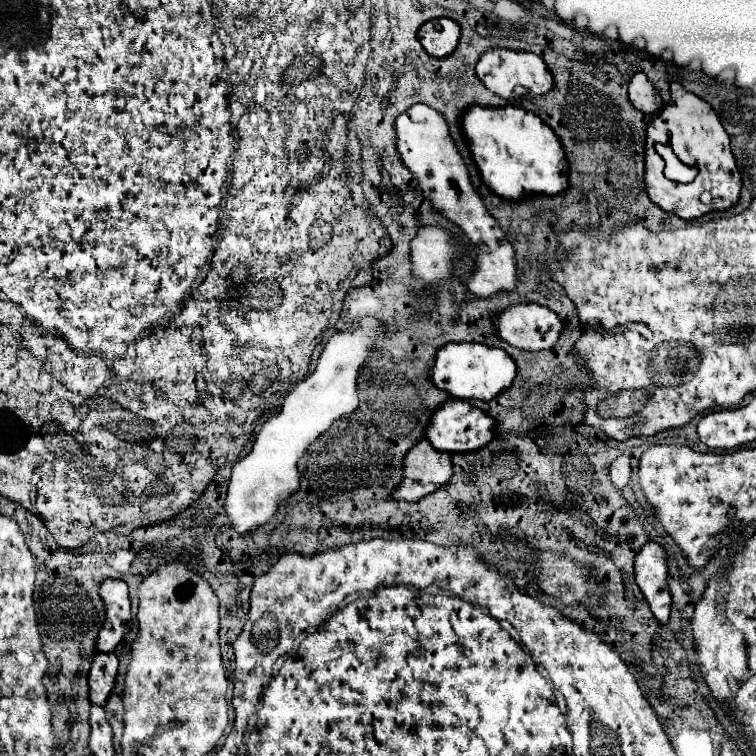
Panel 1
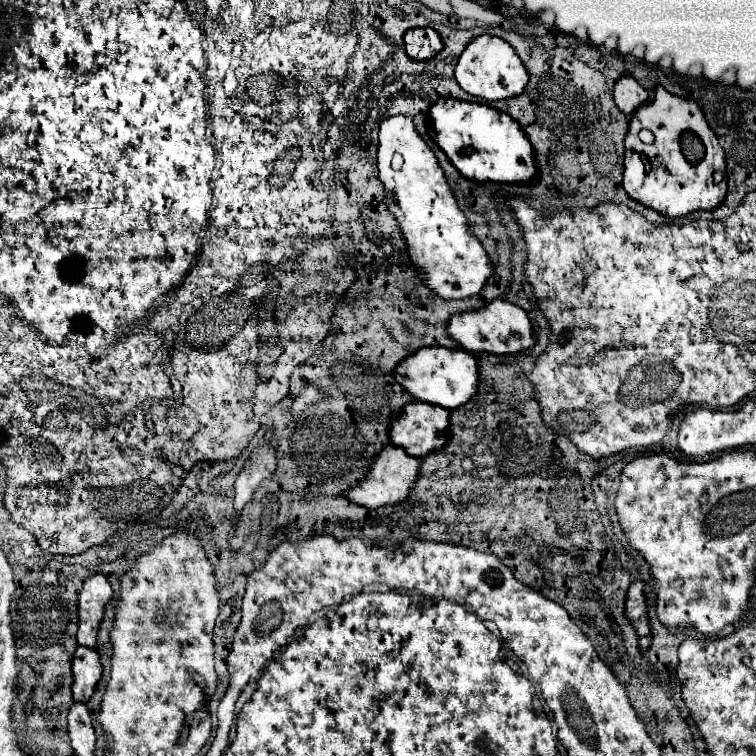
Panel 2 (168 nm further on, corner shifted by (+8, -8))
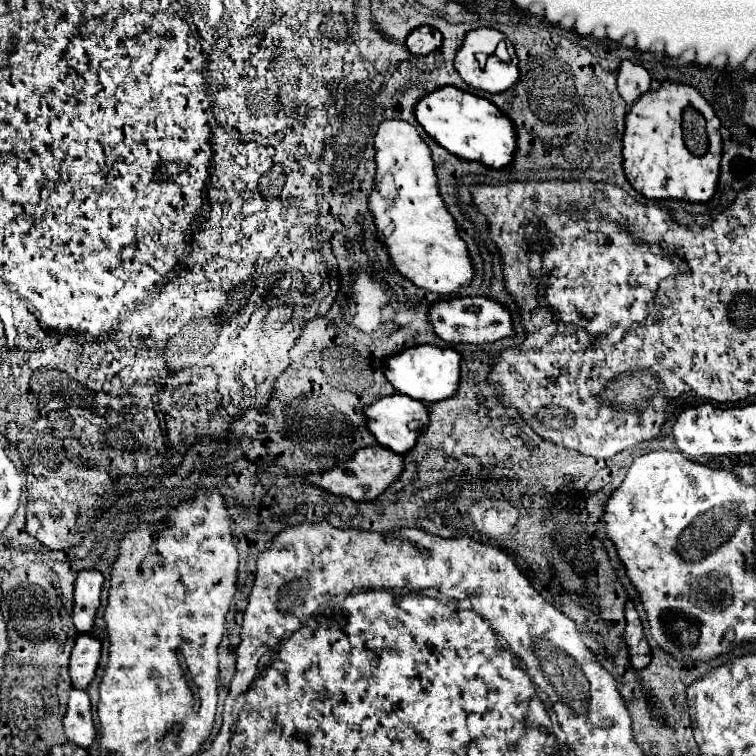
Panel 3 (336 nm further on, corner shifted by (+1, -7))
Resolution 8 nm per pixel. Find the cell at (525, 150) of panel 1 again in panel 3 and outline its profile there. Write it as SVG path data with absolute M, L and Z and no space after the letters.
M447 85L425 95L417 103L415 115L427 135L459 159L477 161L491 169L509 167L515 159L515 125L483 97Z

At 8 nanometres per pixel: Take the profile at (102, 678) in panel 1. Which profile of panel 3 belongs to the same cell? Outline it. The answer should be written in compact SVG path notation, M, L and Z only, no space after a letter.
M79 633L75 647L71 651L71 661L69 661L69 675L75 689L85 691L89 687L89 683L95 677L99 659L101 659L99 639L89 633Z

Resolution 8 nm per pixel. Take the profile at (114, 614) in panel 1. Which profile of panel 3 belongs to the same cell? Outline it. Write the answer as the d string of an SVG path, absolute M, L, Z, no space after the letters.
M95 569L81 571L75 581L75 605L73 605L73 623L79 633L91 633L95 625L95 615L101 605L103 575Z

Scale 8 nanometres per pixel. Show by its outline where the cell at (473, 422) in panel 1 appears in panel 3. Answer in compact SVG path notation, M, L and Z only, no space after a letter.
M407 395L383 397L377 403L363 409L367 417L367 429L379 445L403 455L417 445L419 431L409 427L409 421L427 421L429 409L423 401Z

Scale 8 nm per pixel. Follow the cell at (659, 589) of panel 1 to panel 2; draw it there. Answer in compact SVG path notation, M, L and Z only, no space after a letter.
M632 582L626 594L626 618L634 626L638 634L638 648L644 652L650 646L650 624L646 614L646 602L644 602L644 582Z

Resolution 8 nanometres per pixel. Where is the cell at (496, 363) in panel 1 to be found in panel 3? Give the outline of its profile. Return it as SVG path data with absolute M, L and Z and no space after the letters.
M417 345L417 347L405 349L393 359L387 359L383 371L385 371L385 377L399 393L411 399L419 399L423 403L437 403L437 401L455 397L459 391L461 353L457 353L457 349L451 349L451 347L443 349L437 345Z

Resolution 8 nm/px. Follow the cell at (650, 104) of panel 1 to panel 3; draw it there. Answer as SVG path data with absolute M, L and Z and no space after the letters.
M623 61L617 75L617 89L619 89L619 95L625 99L625 103L633 105L643 93L651 89L651 77L647 69L643 69L641 65Z

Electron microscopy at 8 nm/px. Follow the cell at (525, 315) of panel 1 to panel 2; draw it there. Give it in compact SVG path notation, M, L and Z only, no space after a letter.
M492 300L484 304L480 310L470 310L462 314L454 314L448 320L448 336L456 340L468 352L490 352L490 354L516 354L534 346L534 328L528 314L506 300Z

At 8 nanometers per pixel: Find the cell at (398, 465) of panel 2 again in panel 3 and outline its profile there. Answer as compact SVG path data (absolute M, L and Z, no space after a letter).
M373 445L357 449L351 461L343 467L335 467L321 475L307 475L307 483L315 483L335 495L345 495L355 501L375 501L387 487L391 487L391 483L399 481L401 473L403 473L403 457L393 453L391 449Z

